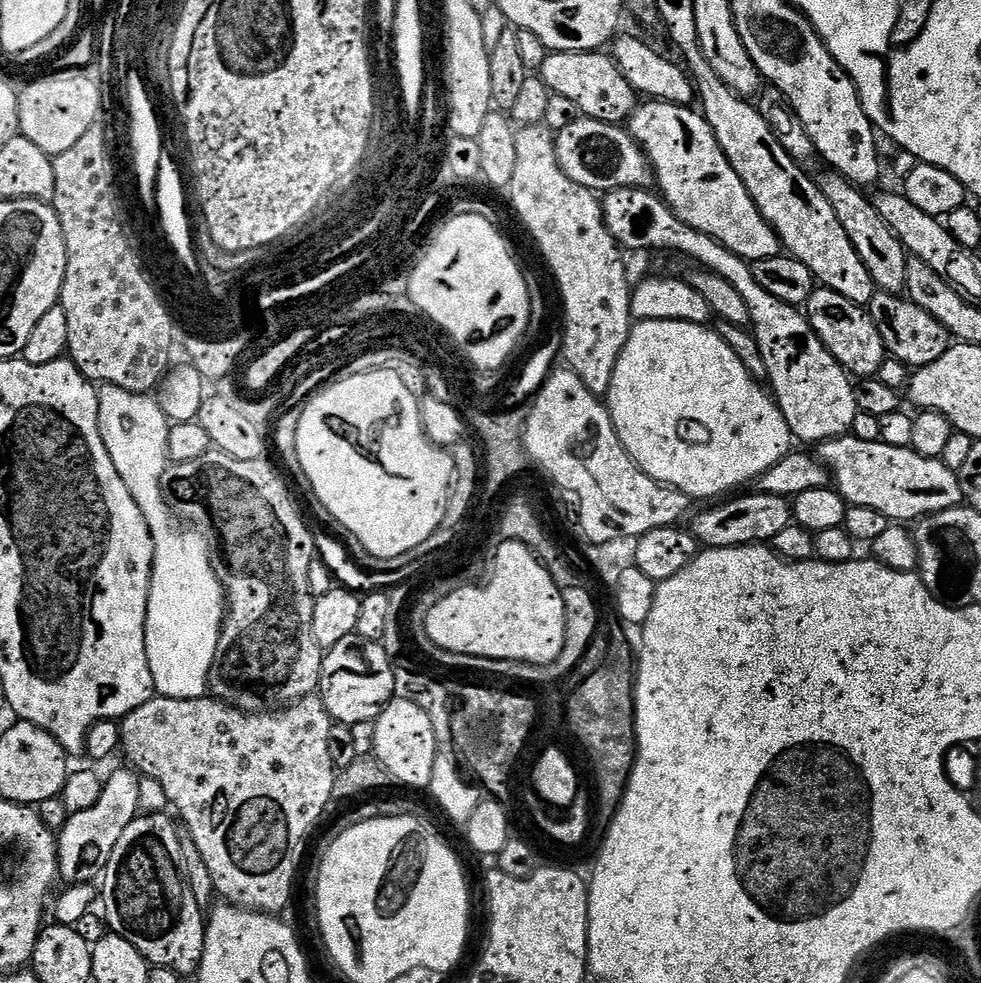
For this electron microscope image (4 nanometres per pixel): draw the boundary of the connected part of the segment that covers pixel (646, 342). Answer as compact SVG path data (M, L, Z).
M641 320L632 329L606 397L622 446L659 484L684 492L693 501L708 500L759 481L794 448L794 437L775 399L742 366L719 331L681 320Z

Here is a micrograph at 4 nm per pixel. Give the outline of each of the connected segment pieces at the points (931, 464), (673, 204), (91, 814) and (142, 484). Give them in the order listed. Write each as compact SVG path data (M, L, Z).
M855 434L837 436L835 440L825 440L818 448L818 459L830 473L834 485L844 503L857 508L866 506L878 510L890 522L919 522L926 516L933 516L965 503L960 477L944 465L943 459L918 454L910 448L895 448L883 440L863 440Z
M648 100L635 109L631 124L630 135L648 157L655 183L660 183L659 191L678 219L710 234L746 261L781 255L779 234L763 217L716 141L714 130L695 107Z
M123 766L112 777L107 777L102 798L90 808L69 815L63 829L58 832L59 868L61 879L68 884L93 883L107 868L110 855L122 838L122 830L130 826L141 815L140 783L141 777L131 767Z
M109 384L103 385L99 394L102 442L106 442L114 470L126 482L126 490L130 490L134 502L138 502L138 510L146 518L156 547L146 618L146 654L154 689L161 696L198 700L208 692L208 675L224 627L226 597L212 568L205 537L182 526L164 498L164 472L170 466L170 421L151 395Z

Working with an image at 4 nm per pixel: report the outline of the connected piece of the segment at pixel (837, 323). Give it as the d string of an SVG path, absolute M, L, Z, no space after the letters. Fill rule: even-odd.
M817 287L806 305L806 315L818 338L834 354L834 358L856 378L872 378L886 361L882 334L872 321L867 307L855 304L849 298L827 287Z

